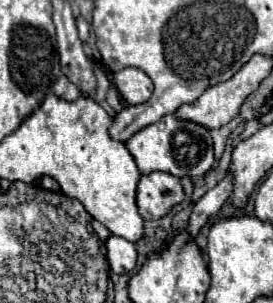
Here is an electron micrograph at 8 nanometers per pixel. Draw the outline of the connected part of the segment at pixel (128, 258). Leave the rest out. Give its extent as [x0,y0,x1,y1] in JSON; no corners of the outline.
[105,234,137,274]

